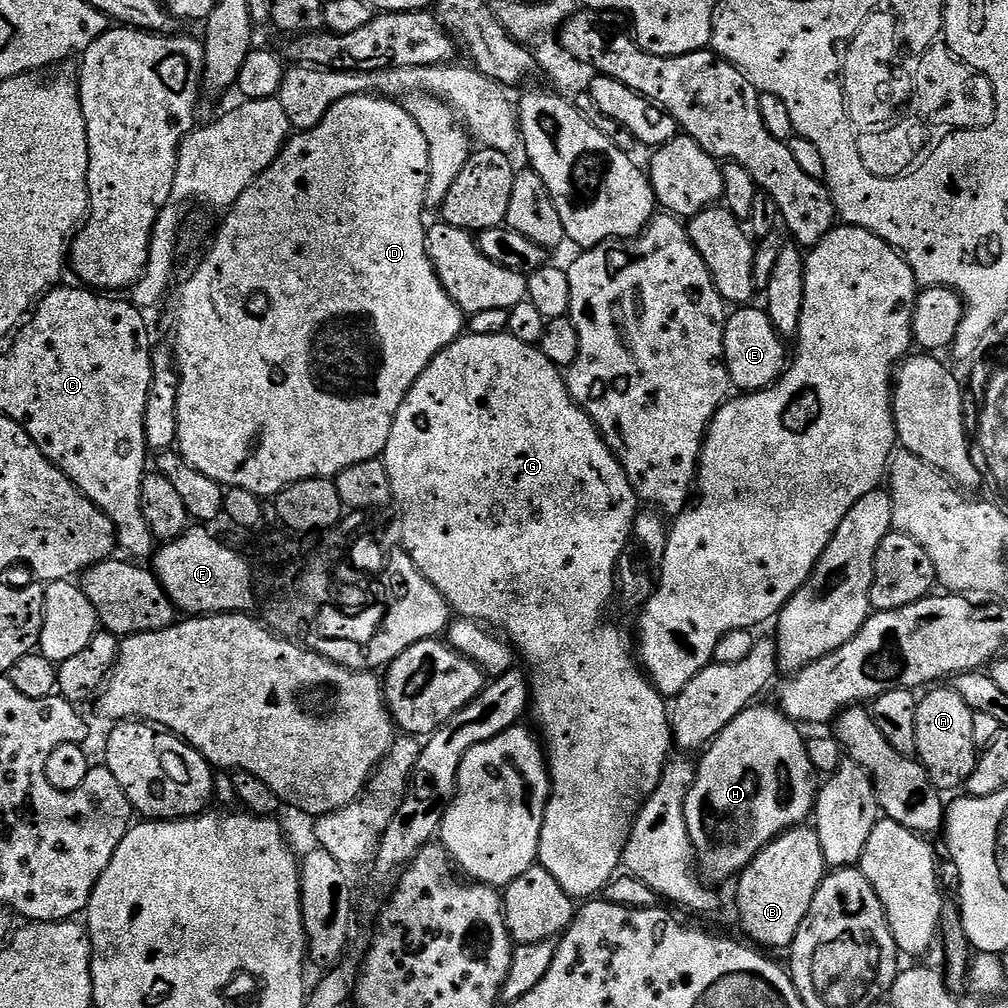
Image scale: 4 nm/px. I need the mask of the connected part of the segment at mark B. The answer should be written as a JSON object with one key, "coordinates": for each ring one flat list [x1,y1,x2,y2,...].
{"coordinates":[[815,827,790,828,777,840,770,841,738,876,736,908,745,934,765,944,762,945,765,949,791,949,825,875,822,842,818,842]]}

